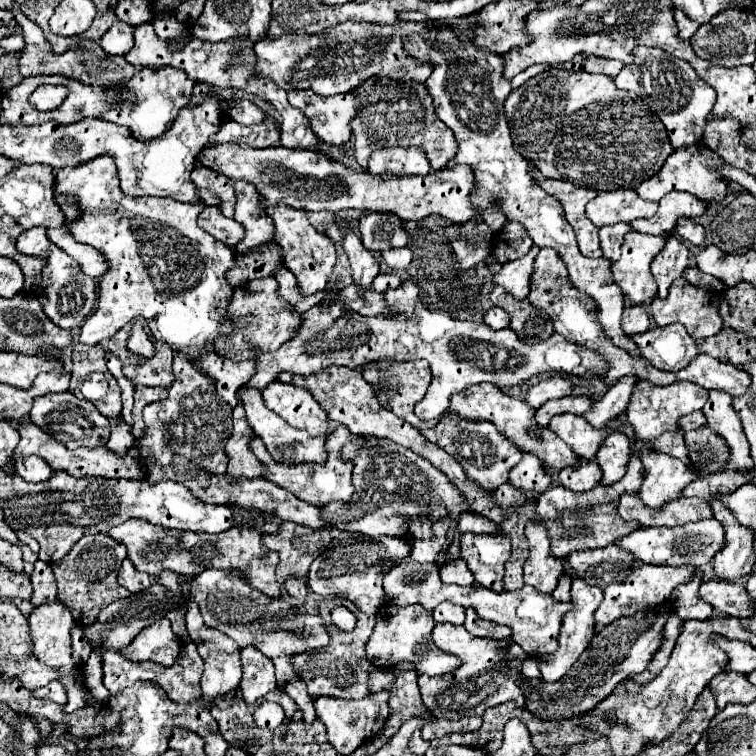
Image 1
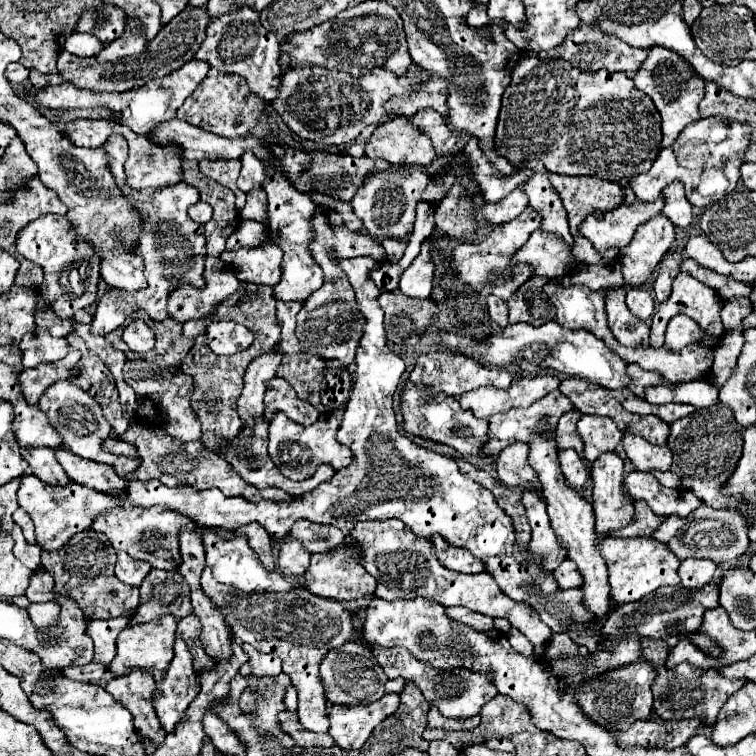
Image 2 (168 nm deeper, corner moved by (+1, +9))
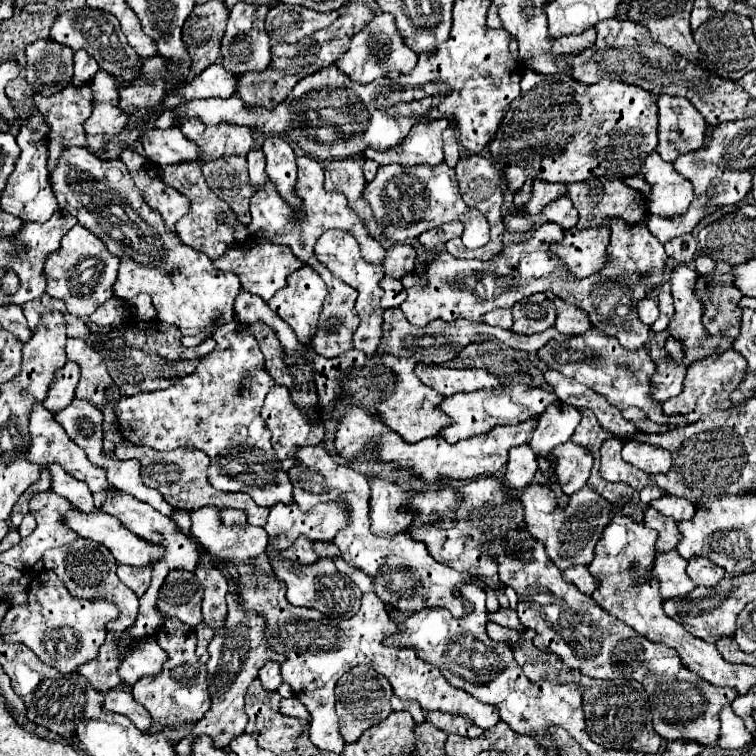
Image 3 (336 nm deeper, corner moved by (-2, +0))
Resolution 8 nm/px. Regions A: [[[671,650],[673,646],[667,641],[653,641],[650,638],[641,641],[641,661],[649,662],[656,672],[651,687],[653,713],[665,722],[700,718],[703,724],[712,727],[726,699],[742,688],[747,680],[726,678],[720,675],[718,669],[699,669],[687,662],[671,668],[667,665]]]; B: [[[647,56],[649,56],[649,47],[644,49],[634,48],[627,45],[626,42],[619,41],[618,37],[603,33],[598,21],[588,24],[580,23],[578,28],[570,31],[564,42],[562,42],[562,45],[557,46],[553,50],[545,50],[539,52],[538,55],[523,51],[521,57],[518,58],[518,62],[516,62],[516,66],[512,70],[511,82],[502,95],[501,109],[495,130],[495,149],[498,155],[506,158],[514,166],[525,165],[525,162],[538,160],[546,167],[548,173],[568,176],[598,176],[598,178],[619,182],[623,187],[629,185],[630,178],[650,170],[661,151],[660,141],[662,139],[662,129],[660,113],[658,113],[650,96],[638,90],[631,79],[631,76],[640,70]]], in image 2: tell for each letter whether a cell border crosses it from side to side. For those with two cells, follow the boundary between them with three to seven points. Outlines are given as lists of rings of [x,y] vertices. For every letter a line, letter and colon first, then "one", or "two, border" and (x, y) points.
A: one
B: two, border (536, 55), (541, 59), (561, 58), (581, 70), (602, 68), (622, 71), (630, 76)

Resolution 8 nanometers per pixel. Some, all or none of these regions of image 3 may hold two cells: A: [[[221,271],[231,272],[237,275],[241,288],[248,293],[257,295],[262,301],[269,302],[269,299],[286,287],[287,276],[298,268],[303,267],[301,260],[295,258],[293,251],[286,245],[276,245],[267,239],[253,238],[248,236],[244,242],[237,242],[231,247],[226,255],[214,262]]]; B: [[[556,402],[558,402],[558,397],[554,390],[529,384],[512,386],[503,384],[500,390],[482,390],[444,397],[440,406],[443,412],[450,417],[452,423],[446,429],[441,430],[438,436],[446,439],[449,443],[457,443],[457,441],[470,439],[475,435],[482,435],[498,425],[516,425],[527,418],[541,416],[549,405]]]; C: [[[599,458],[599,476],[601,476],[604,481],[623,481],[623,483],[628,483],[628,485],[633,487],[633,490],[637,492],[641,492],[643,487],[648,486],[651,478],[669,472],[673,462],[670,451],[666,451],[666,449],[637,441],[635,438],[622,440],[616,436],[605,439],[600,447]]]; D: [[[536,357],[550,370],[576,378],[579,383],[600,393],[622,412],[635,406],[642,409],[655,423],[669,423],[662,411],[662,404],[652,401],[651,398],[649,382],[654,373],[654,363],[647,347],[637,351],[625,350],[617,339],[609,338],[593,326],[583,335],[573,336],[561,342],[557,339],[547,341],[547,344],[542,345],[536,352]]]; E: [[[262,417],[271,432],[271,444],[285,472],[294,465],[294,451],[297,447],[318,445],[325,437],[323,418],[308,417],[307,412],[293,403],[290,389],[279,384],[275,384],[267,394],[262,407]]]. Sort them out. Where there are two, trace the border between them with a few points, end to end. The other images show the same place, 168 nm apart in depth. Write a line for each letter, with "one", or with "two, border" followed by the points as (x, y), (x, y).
A: one
B: one
C: two, border (625, 440), (621, 447), (621, 457), (652, 477)
D: one
E: one

